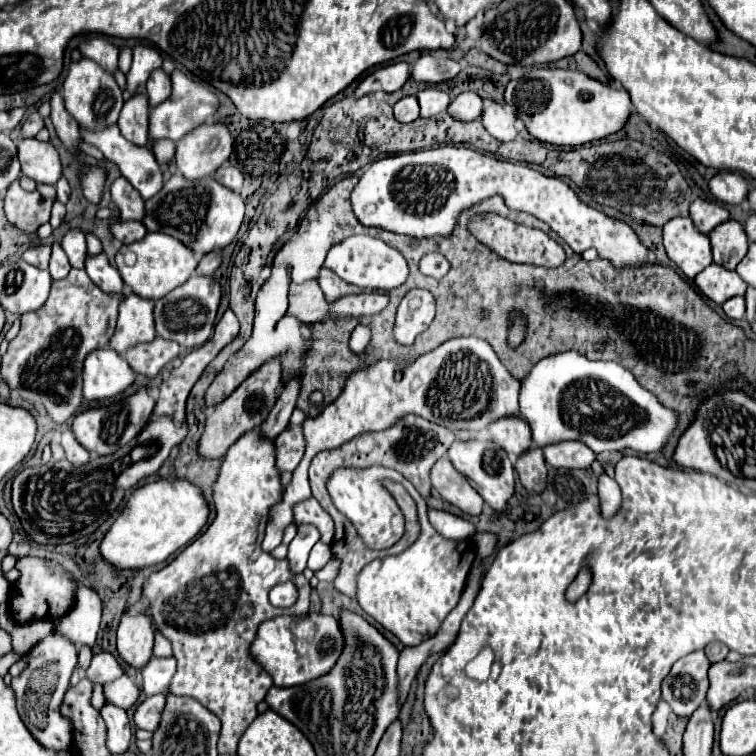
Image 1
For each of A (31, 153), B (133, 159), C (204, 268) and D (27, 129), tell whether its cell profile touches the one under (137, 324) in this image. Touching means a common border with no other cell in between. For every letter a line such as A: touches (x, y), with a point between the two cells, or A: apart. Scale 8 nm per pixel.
A: apart
B: apart
C: apart
D: apart

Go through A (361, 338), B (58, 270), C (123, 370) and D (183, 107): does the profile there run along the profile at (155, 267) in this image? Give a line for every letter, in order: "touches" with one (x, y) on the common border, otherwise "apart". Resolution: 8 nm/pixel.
A: apart
B: apart
C: apart
D: apart

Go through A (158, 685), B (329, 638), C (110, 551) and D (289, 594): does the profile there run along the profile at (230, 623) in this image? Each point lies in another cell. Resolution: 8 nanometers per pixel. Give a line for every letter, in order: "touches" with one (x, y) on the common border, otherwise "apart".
A: touches (174, 672)
B: touches (255, 637)
C: touches (178, 552)
D: touches (278, 584)

